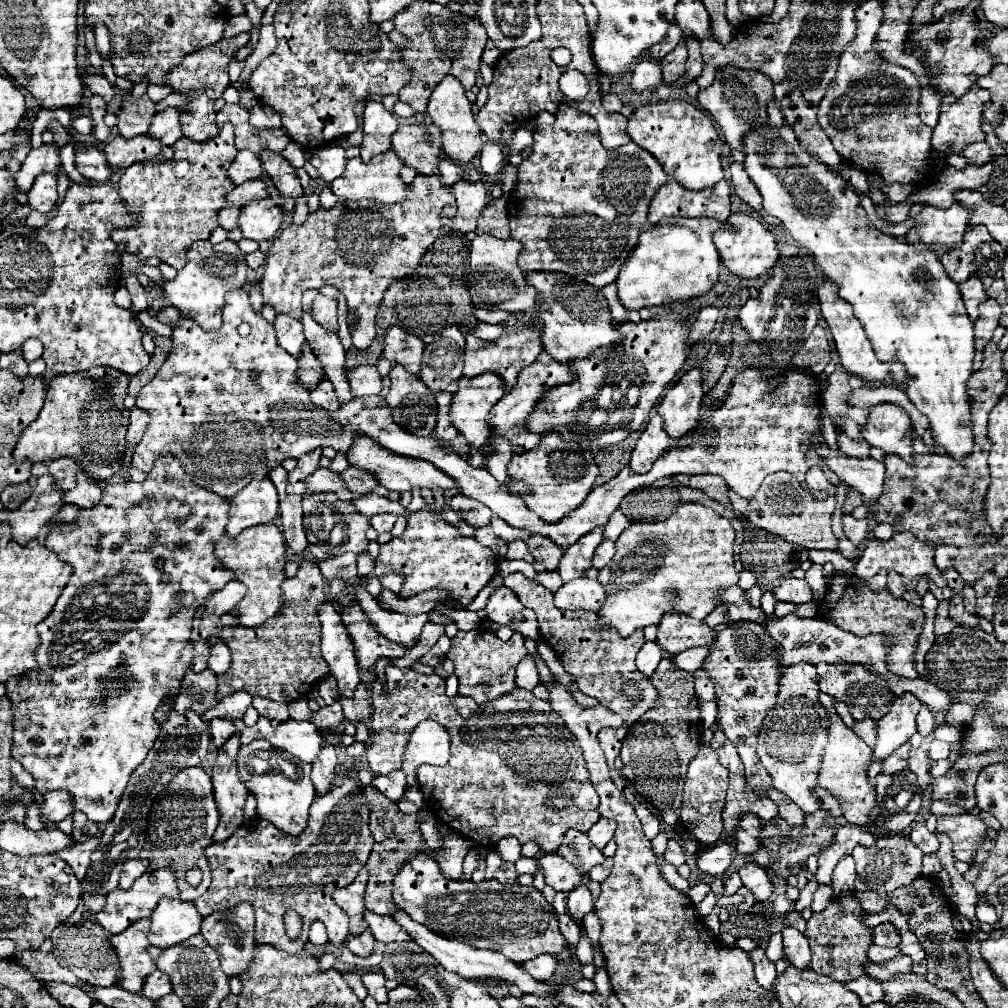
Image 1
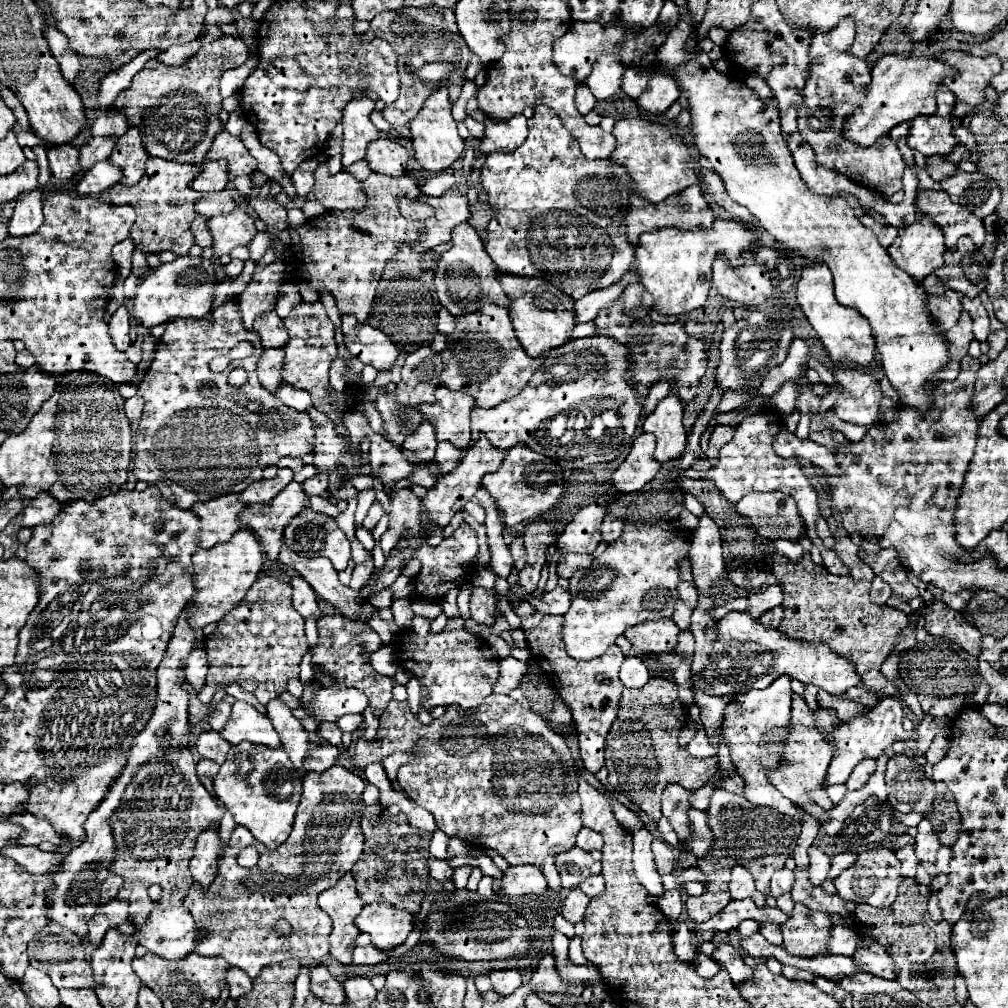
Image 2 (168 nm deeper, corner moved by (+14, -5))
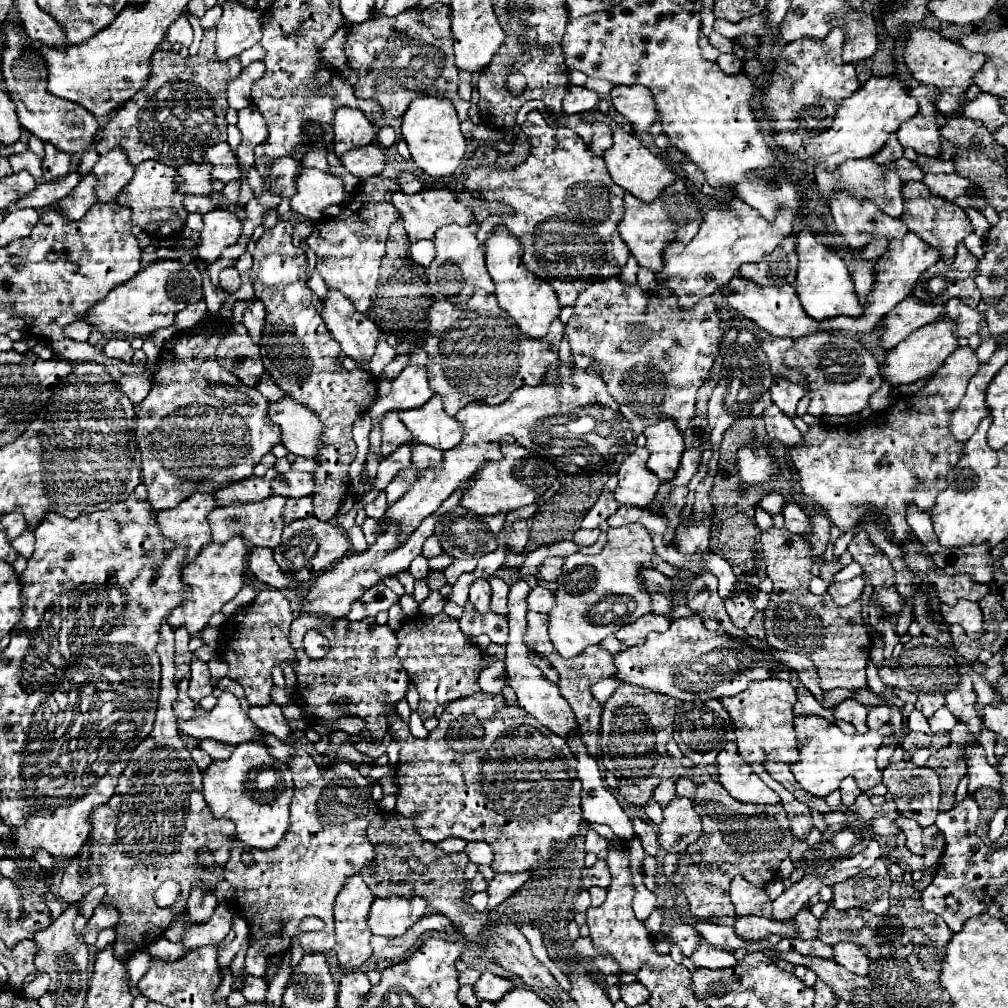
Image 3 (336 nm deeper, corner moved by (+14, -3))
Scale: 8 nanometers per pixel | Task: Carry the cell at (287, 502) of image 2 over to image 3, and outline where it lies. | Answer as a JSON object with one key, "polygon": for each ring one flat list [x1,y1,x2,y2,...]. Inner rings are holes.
{"polygon":[[269,496,263,502,251,502,251,504,233,504,225,508,217,508,209,512,209,524,213,530,213,542,221,544,227,542,229,538,241,536,245,538,251,546,265,546,265,548,277,548,281,542,281,532,283,532,283,518,281,510,285,506,287,498,281,496]]}

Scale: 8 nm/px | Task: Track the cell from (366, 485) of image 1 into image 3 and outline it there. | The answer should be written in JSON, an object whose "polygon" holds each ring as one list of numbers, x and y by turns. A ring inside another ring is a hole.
{"polygon":[[289,470,285,474,281,474,281,478,277,478,277,482,273,482,273,496,285,496,285,498,303,498,303,496,311,496,313,494,313,474,307,472,297,472,297,470]]}

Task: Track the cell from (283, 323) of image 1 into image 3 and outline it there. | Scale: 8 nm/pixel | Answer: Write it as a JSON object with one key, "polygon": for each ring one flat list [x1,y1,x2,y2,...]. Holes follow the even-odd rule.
{"polygon":[[255,300,255,302,243,312,241,324,247,328,251,340,253,340,255,344,259,344,259,340,261,340,261,330,263,330,263,324,265,324,265,306,263,306,259,300]]}

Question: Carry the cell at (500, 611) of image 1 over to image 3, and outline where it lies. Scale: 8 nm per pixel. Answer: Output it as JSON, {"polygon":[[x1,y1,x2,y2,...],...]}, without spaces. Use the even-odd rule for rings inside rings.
{"polygon":[[479,578,471,584,469,590,469,602,475,606,479,612,489,612,489,600,491,600,491,586,487,580]]}

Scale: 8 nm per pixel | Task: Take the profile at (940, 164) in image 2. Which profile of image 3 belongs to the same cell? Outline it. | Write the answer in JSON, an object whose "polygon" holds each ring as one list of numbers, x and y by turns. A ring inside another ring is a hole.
{"polygon":[[901,158,897,162,891,162,891,164,885,164,883,166,885,170,895,170,901,178,901,182,909,182,909,180,921,180,923,178,923,170,919,170,917,164,913,164,911,160,907,158]]}

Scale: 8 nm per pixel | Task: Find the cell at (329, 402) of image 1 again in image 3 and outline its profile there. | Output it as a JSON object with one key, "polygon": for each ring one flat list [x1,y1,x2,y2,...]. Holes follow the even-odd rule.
{"polygon":[[263,374,263,376,259,376,259,380,257,380,257,386,255,386,267,400,277,400,277,398,283,398,285,396,285,392,283,390,279,390,277,388,277,384,275,382,271,382,271,378,267,376,267,374]]}

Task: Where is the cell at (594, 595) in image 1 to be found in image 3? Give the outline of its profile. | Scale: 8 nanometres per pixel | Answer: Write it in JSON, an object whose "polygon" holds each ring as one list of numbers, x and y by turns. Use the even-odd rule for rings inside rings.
{"polygon":[[535,586,533,590,529,590,529,598,527,598,527,606,533,612,549,612,555,604,555,596,553,592,549,592,543,586]]}

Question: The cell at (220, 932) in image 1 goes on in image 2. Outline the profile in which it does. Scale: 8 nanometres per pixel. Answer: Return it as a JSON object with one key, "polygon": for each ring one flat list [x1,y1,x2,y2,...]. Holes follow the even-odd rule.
{"polygon":[[229,966,227,968,227,978,225,978,225,984,229,988,229,996,235,1000,243,994,247,994,251,990,251,978,245,976,245,972,241,972,241,968,233,968]]}

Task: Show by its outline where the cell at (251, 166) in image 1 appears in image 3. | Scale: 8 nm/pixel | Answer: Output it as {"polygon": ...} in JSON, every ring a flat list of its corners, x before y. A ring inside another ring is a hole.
{"polygon":[[187,162,185,166,177,168,181,182,179,188,181,194,195,194,195,196,209,196,213,192,211,188,211,166,207,162,195,164]]}

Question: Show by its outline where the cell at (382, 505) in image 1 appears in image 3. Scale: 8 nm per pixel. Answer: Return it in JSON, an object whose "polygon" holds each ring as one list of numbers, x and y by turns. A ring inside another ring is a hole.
{"polygon":[[305,496,305,498,291,498,291,500,287,500,285,510,283,510,285,524,291,524,293,520,307,518,307,516,313,516,313,498,311,498,311,496]]}

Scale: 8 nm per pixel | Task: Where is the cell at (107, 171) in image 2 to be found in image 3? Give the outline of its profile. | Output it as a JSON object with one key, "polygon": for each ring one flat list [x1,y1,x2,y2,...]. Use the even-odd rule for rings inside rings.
{"polygon":[[87,174,85,178,81,178,81,182,73,188,73,192,67,198,57,202,57,208,65,214,69,222,81,220,85,212,95,204,95,186,97,178,93,174]]}

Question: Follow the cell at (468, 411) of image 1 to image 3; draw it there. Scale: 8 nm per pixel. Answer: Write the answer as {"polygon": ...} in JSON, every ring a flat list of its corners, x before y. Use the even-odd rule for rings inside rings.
{"polygon":[[435,396,429,402,425,402,421,408,399,410,399,416,401,422,405,422,415,442,439,450,451,450,463,438,461,422,447,416,441,406,441,400,435,400]]}

